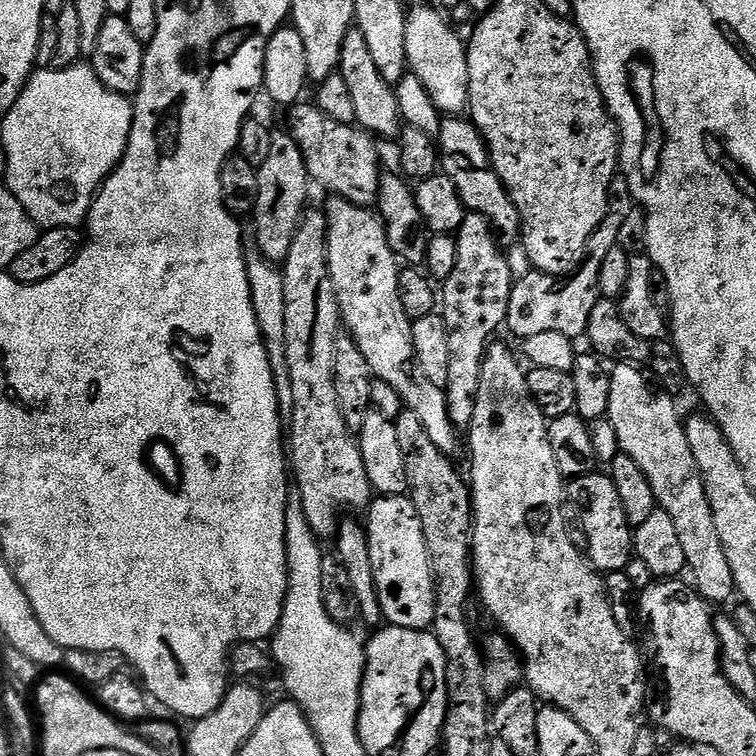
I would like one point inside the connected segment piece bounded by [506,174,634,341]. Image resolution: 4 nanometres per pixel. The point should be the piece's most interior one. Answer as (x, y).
(539, 304)

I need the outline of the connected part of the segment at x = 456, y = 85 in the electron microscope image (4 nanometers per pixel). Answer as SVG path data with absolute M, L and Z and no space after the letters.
M416 8L408 12L406 22L406 54L411 75L426 86L426 94L441 114L460 114L468 107L470 70L465 41L432 8Z

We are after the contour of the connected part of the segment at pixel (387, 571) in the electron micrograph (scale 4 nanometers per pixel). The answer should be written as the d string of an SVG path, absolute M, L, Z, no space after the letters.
M376 496L366 509L366 527L370 546L370 566L374 566L374 586L378 590L381 617L393 628L418 630L431 629L436 605L436 583L432 577L430 558L426 554L426 538L422 535L422 518L414 510L408 496Z

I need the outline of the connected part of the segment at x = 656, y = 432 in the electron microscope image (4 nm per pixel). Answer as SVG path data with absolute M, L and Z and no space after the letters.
M620 362L611 369L610 406L608 420L618 434L620 451L623 455L634 458L638 462L642 474L650 478L650 486L654 486L654 498L659 508L670 514L674 527L678 530L678 538L682 541L682 551L686 553L687 571L692 572L691 583L696 593L709 605L724 604L736 596L734 573L730 571L730 562L726 562L726 550L722 550L722 538L718 538L718 526L714 526L714 514L710 510L710 502L706 498L706 486L702 482L702 474L698 470L698 462L694 462L694 453L690 451L690 442L686 442L684 420L676 409L677 401L663 391L655 390L648 385L639 367L627 362Z

